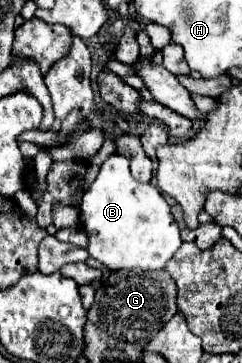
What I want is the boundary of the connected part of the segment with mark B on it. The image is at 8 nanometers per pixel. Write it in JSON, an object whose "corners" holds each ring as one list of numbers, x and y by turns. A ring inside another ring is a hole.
{"corners":[[112,153,100,167,98,177,88,187,88,191,82,195,80,205,80,223,90,239,88,253,90,257,98,259,102,265,110,267,112,271,118,269,142,269,142,271,156,271,166,267,166,263,172,259,172,255,182,245,180,229,174,217,170,217,170,207,162,193,152,187,150,183,140,183,130,175,128,161,122,155]]}

